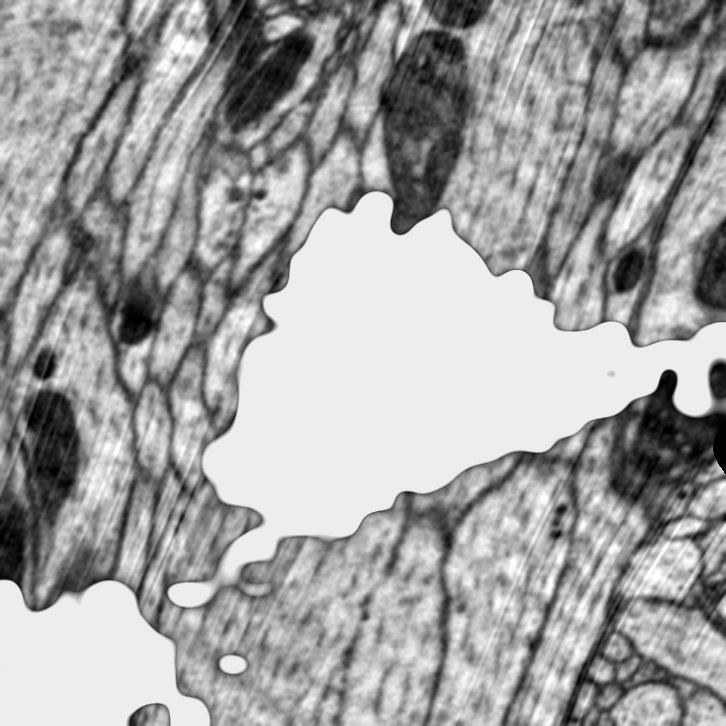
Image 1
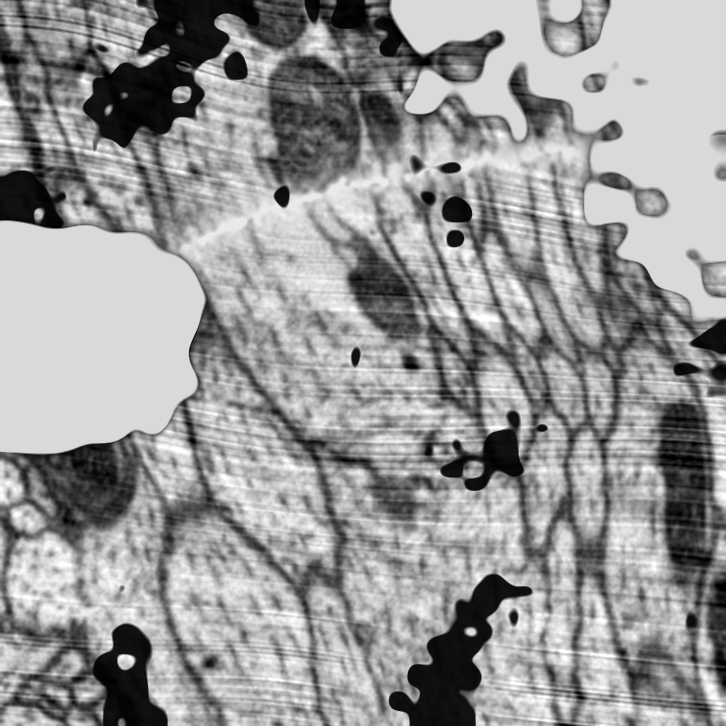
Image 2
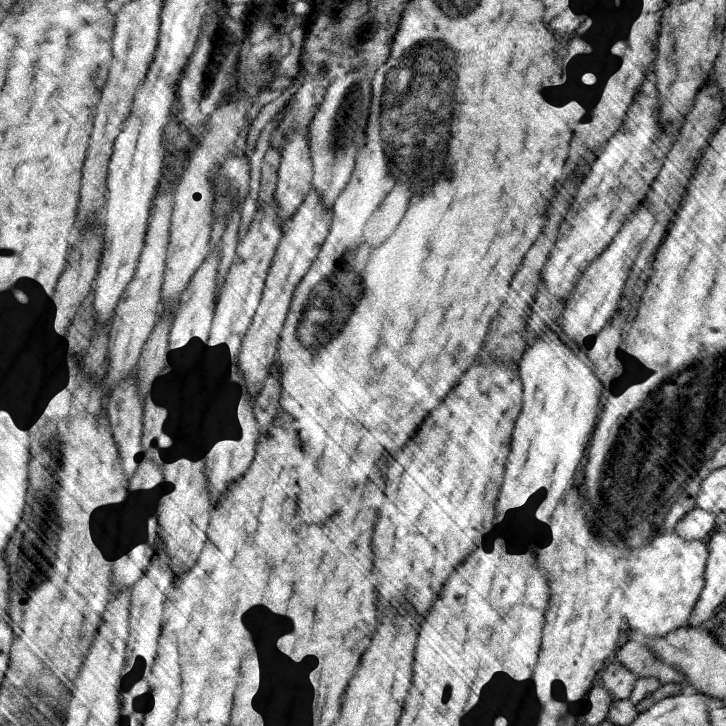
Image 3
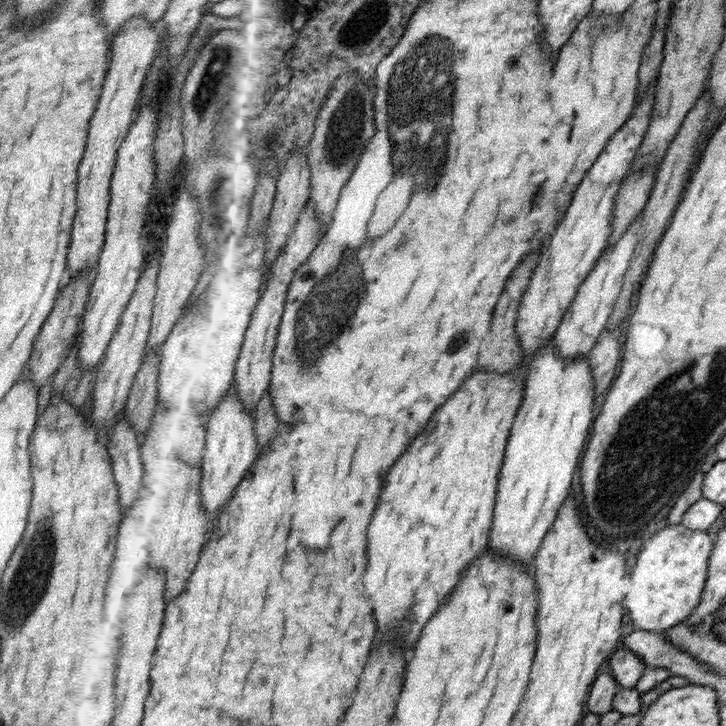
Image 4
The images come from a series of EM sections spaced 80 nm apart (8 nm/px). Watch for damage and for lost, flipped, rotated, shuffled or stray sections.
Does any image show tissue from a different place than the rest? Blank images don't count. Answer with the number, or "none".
none

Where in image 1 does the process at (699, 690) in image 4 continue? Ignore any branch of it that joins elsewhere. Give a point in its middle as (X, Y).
(646, 711)

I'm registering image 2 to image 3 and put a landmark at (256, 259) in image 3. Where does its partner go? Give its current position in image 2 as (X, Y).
(456, 260)

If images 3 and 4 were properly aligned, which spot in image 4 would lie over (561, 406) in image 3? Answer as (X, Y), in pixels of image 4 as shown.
(563, 397)

